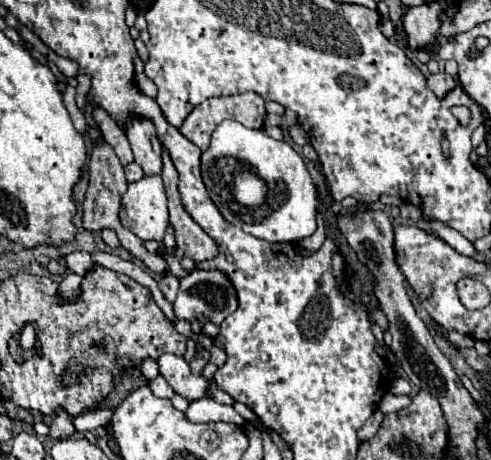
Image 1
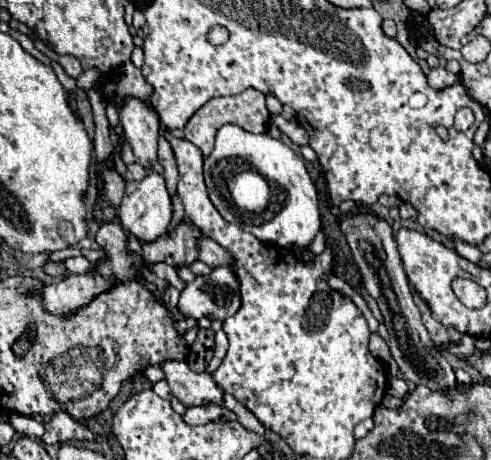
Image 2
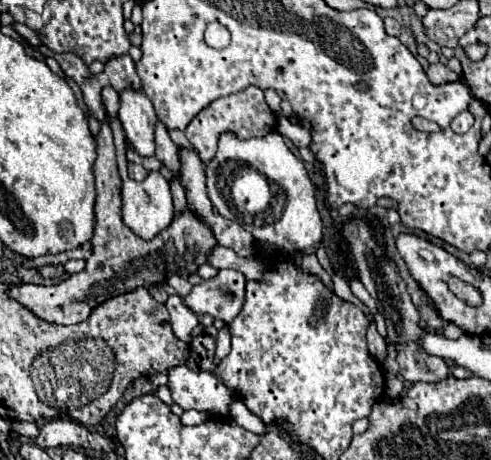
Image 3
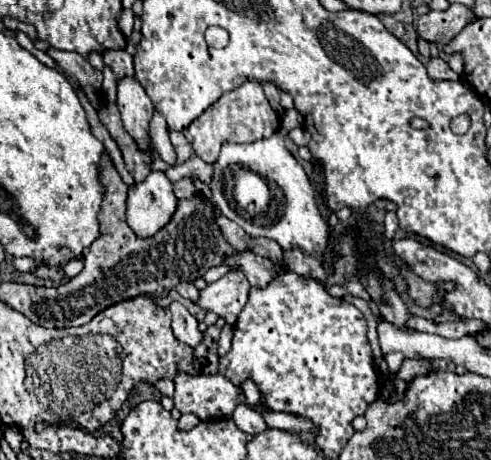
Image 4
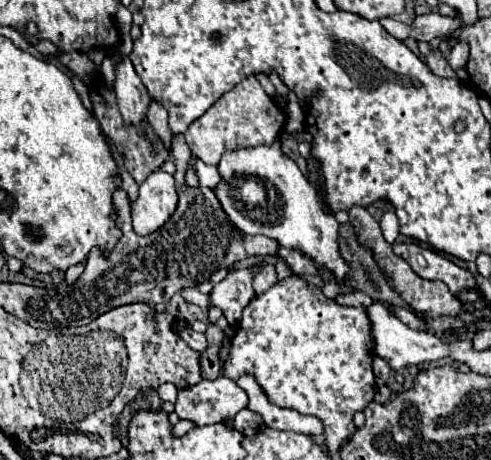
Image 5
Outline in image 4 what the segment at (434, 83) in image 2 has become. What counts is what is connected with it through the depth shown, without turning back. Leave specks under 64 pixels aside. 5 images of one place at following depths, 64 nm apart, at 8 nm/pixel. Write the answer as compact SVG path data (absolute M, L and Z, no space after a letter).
M430 58L428 76L434 80L460 80L460 76L442 58Z

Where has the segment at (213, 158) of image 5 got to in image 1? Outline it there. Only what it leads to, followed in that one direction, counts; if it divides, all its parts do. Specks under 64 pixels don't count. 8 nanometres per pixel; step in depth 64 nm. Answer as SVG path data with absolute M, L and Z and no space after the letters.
M244 92L244 94L236 94L236 96L220 96L220 98L208 98L204 100L202 104L198 104L190 116L184 120L180 132L192 142L196 144L202 152L208 150L208 144L210 144L210 138L212 138L212 132L216 130L216 126L224 120L236 120L240 124L244 124L246 128L254 128L254 130L262 130L264 126L264 116L266 116L266 110L264 110L264 98L258 96L256 92Z

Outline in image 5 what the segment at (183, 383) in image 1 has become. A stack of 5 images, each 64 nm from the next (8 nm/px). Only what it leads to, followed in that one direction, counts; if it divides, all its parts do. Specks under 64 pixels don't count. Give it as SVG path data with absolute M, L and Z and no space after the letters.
M230 378L202 380L200 384L178 390L176 414L180 420L190 420L194 426L218 424L234 418L240 410L248 408L246 392Z

